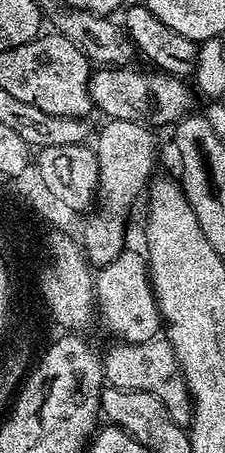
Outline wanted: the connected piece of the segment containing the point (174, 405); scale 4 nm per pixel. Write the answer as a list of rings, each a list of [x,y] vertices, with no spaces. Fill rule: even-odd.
[[[156,337],[144,343],[125,343],[122,341],[114,344],[102,356],[103,378],[108,384],[117,389],[129,389],[130,391],[140,391],[141,393],[153,393],[161,405],[165,405],[165,410],[177,425],[184,429],[191,426],[191,394],[187,391],[187,382],[183,379],[183,374],[179,372],[179,365],[175,362],[175,354],[171,344],[166,338]]]

